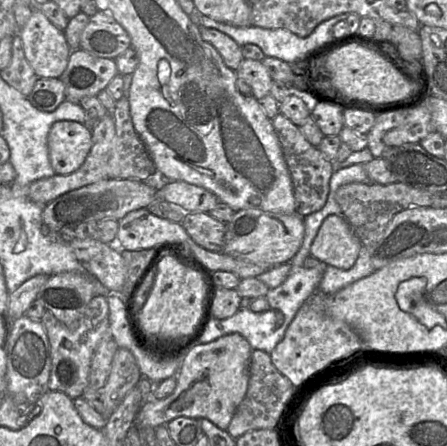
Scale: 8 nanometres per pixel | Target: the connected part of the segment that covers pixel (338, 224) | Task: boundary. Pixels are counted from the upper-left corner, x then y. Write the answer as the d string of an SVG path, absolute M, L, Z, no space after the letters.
M327 216L314 238L310 256L327 265L349 270L360 254L362 244L343 216Z

